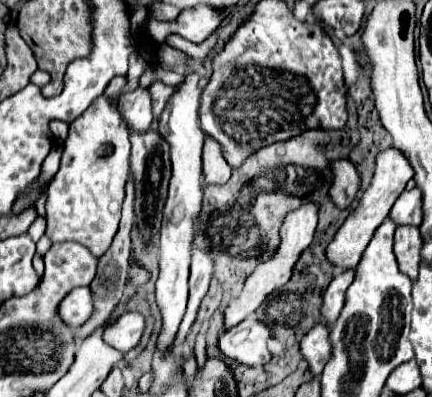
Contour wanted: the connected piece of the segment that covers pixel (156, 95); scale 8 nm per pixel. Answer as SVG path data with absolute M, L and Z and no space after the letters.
M155 81L149 89L151 89L151 95L153 95L153 113L155 113L153 129L157 131L157 127L159 127L159 113L163 111L163 107L165 107L167 99L171 97L171 93L175 91L175 87L167 87L167 85L163 85L163 83Z

